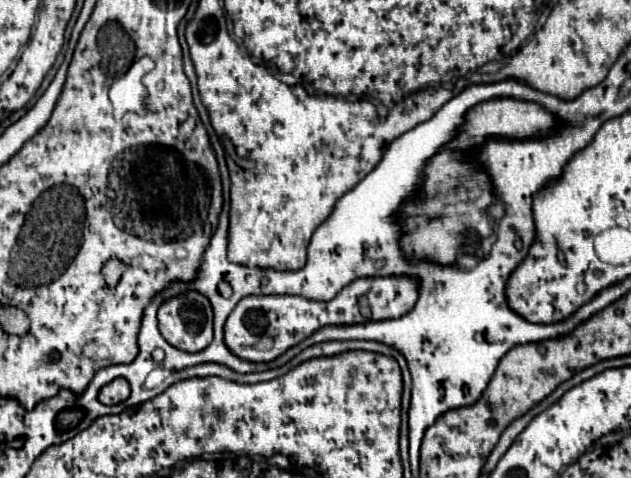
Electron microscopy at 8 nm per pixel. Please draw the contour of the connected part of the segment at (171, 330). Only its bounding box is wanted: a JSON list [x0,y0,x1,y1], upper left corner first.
[158,292,212,352]

